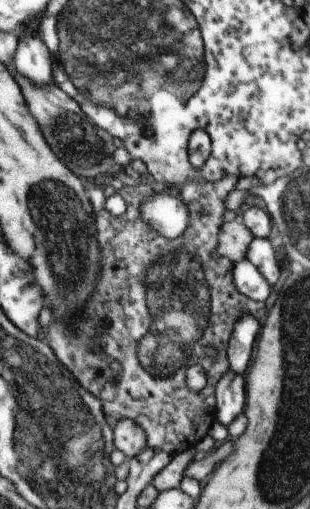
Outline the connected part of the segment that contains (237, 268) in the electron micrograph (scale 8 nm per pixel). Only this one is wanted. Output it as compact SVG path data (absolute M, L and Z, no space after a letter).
M243 258L232 266L235 288L255 302L262 302L273 288L247 259Z

